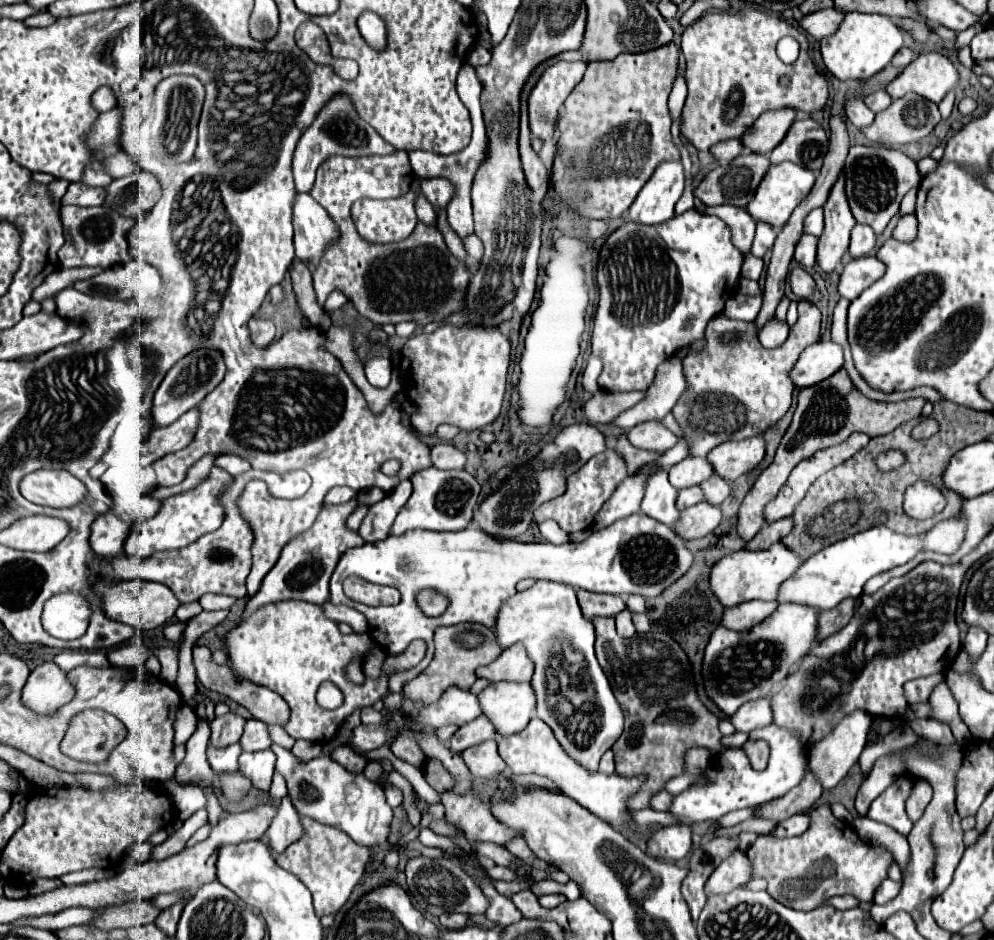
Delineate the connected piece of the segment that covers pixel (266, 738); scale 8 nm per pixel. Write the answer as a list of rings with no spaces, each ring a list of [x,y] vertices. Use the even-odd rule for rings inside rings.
[[[250,718],[244,726],[244,734],[240,738],[242,750],[244,752],[258,752],[258,750],[268,750],[272,746],[272,738],[268,732],[268,726],[260,720]]]

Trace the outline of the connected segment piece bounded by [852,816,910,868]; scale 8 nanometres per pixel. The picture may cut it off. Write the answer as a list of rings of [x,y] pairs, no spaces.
[[[866,816],[856,818],[852,824],[854,824],[854,830],[858,832],[860,838],[892,850],[898,866],[900,868],[906,866],[906,862],[910,858],[910,848],[908,848],[908,840],[902,834],[898,834],[890,826],[880,824],[880,822],[874,822],[874,820],[866,818]]]

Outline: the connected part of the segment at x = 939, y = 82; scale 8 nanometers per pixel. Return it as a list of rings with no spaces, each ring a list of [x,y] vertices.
[[[922,52],[886,86],[886,92],[892,98],[902,98],[908,92],[916,92],[918,96],[938,104],[958,86],[958,80],[960,74],[948,56],[940,52]]]

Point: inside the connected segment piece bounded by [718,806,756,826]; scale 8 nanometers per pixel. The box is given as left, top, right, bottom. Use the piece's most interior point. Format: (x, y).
(733, 818)

